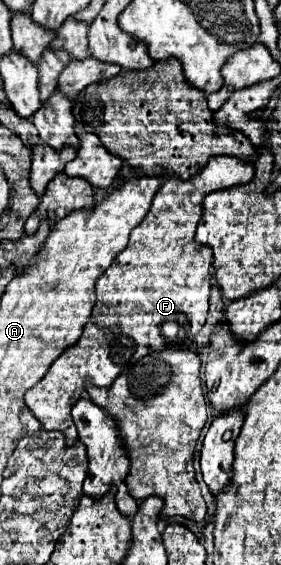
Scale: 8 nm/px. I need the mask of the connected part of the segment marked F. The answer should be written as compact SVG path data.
M212 157L206 167L192 179L182 181L176 177L168 177L162 187L156 191L152 207L142 223L132 231L128 247L118 253L112 265L104 271L104 275L96 283L96 305L84 331L76 345L68 347L50 367L46 377L36 383L32 389L26 391L26 405L36 415L46 431L62 431L66 435L68 445L76 443L76 427L70 409L86 391L86 385L92 383L96 387L110 387L114 379L132 367L144 355L164 351L164 349L194 349L194 347L180 347L194 343L194 337L202 329L208 313L208 297L210 297L210 269L212 269L212 249L208 245L200 245L194 241L194 233L202 215L202 199L204 195L228 189L234 185L248 183L254 175L252 163L232 159L232 157Z

